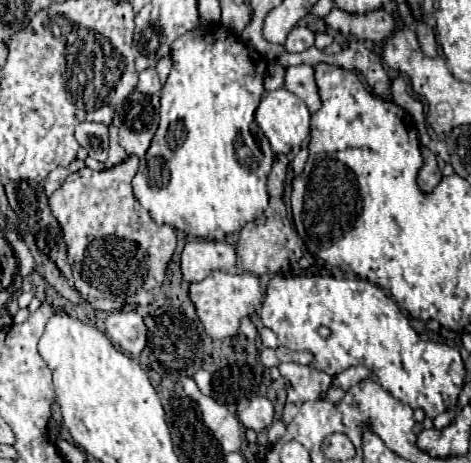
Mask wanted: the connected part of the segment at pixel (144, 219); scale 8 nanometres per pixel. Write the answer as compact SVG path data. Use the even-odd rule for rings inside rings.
M129 156L121 164L113 168L105 168L101 172L83 168L75 174L69 174L67 180L49 196L51 212L61 226L63 240L69 250L75 288L85 300L111 298L111 300L119 300L121 304L147 306L153 302L155 292L163 284L167 264L175 252L175 230L167 224L155 224L149 212L145 212L137 202L131 188L131 180L137 174L137 166L139 166L139 158Z

